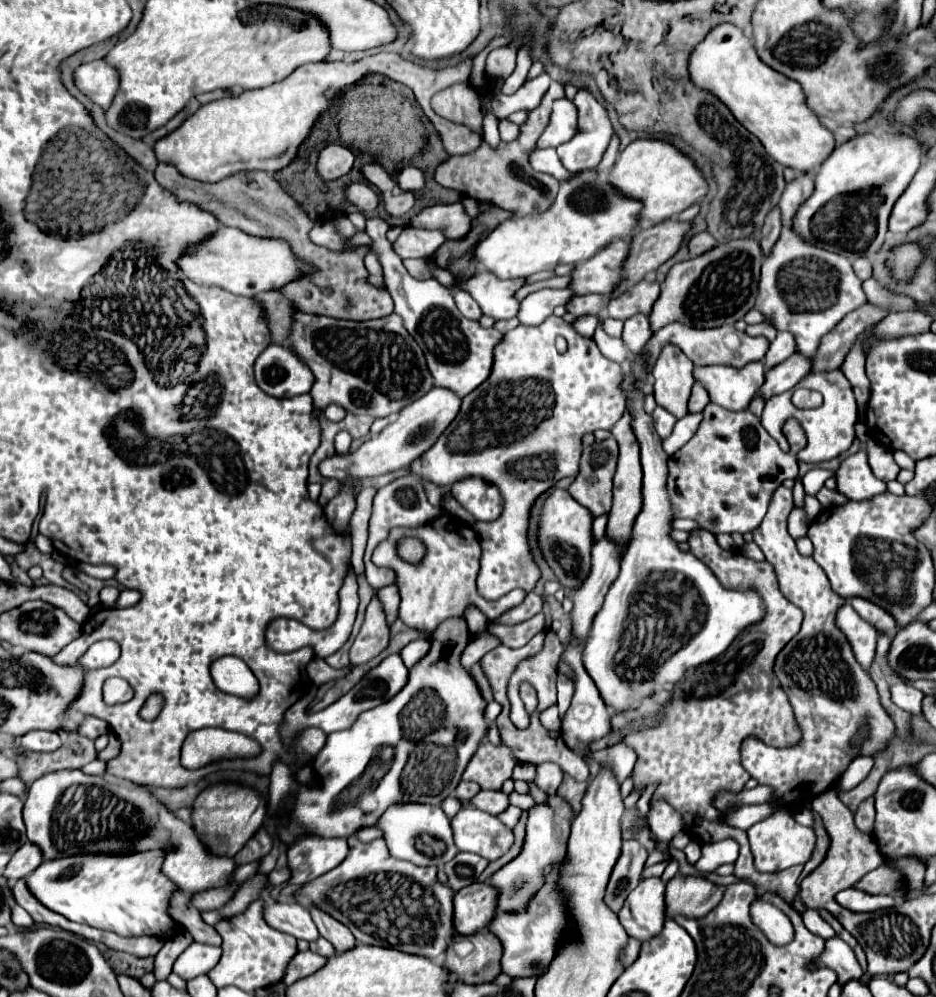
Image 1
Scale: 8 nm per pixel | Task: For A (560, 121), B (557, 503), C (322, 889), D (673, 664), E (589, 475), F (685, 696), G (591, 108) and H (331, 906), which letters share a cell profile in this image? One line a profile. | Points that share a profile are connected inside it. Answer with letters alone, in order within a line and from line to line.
A
B
C H
D
E
F
G

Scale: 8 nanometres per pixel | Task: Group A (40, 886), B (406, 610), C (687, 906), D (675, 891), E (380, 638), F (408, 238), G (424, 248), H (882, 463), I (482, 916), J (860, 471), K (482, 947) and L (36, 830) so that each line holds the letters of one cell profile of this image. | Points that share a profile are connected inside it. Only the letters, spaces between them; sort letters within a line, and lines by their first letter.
A
B
C D
E
F G
H
I
J
K
L

